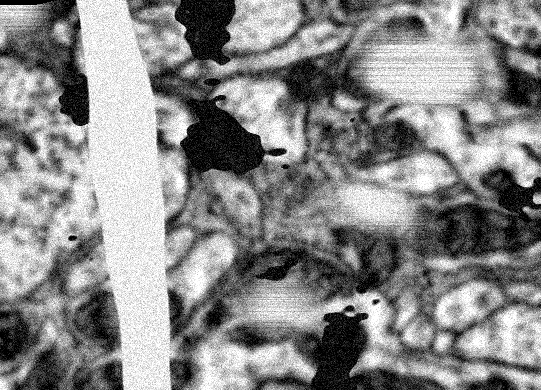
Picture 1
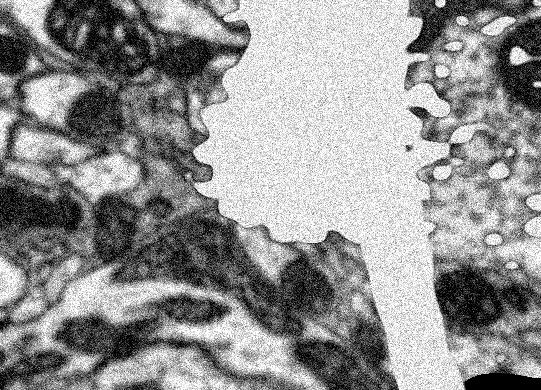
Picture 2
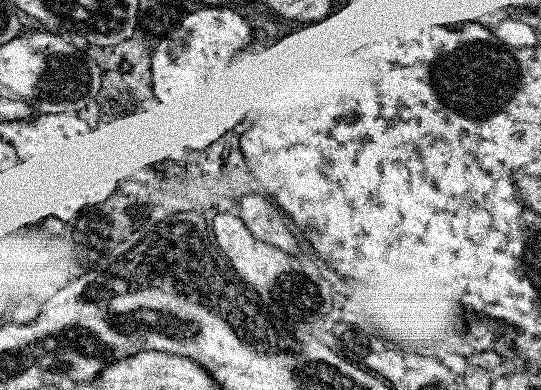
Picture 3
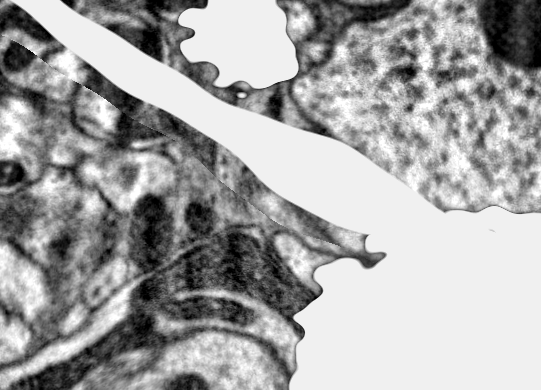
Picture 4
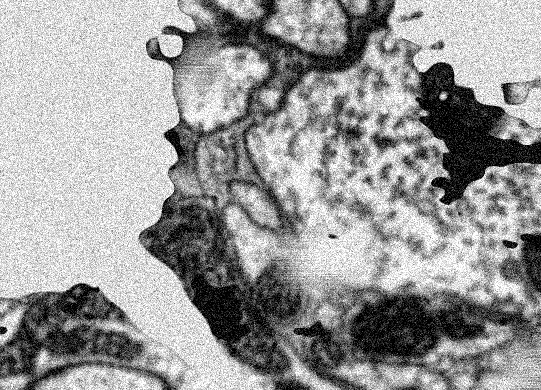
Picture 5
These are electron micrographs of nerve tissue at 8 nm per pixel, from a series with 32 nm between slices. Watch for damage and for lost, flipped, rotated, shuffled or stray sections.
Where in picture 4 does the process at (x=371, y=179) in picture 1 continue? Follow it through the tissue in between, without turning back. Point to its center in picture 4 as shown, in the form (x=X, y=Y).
(x=68, y=146)

